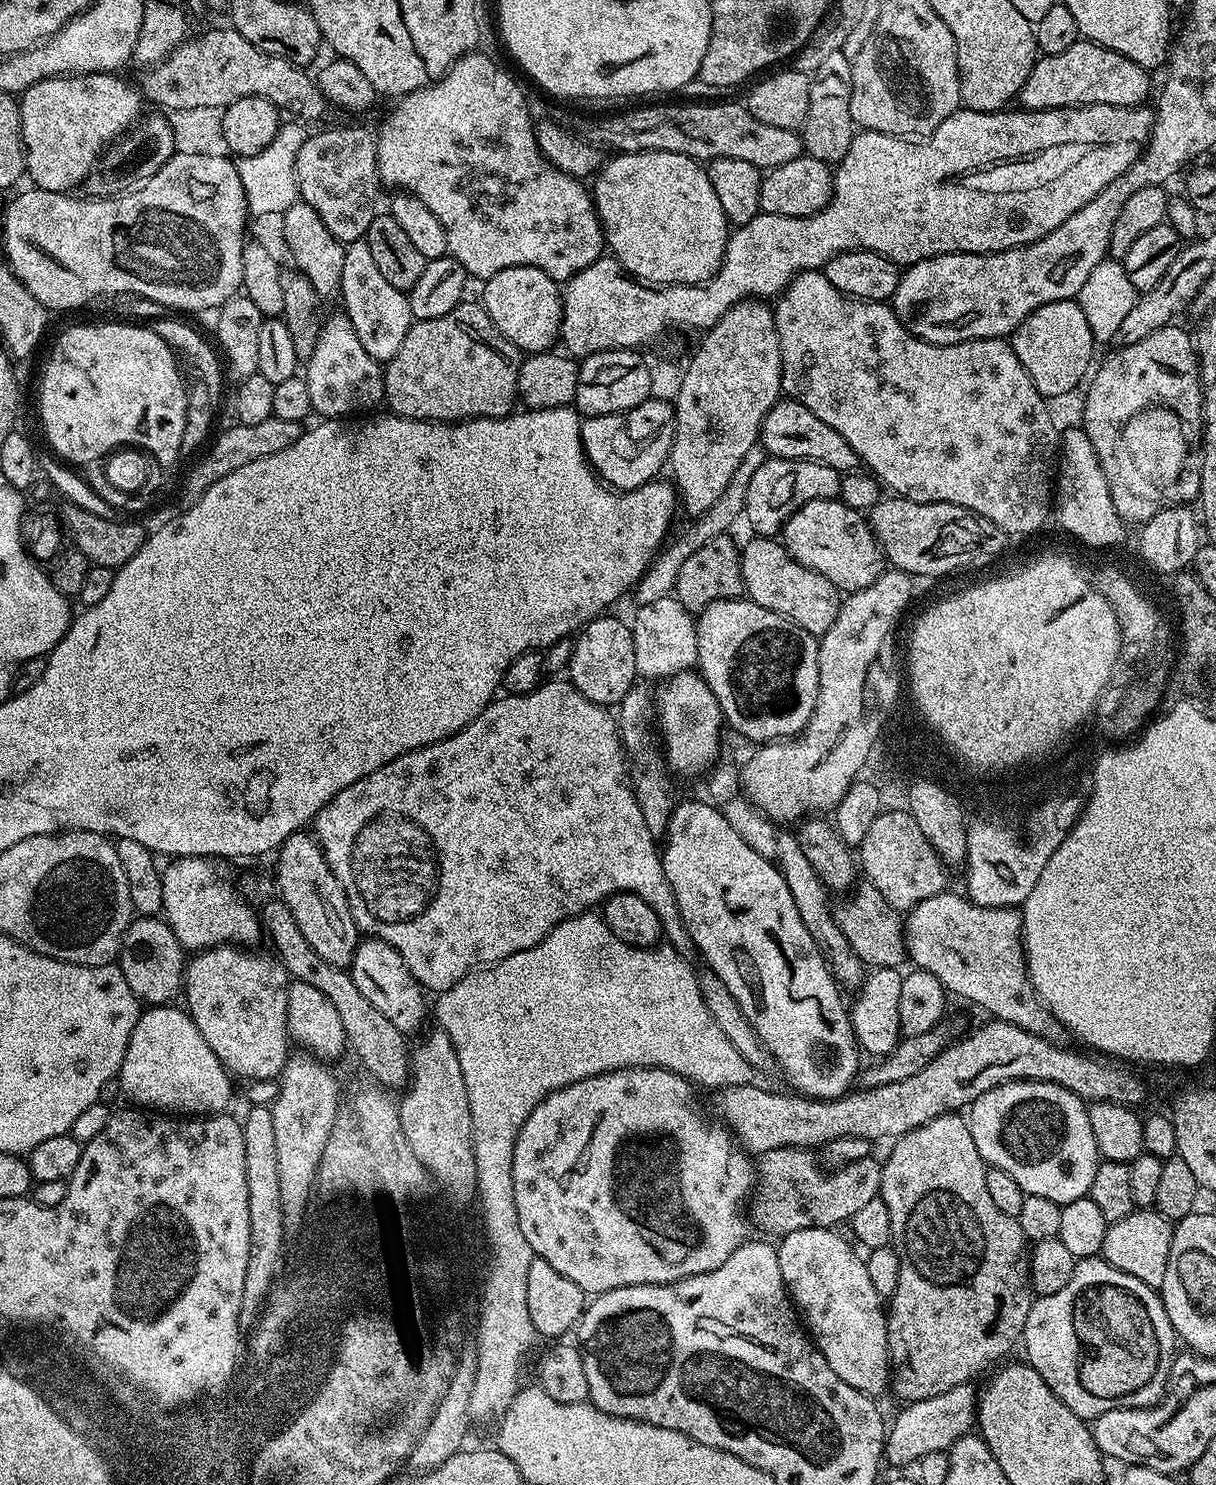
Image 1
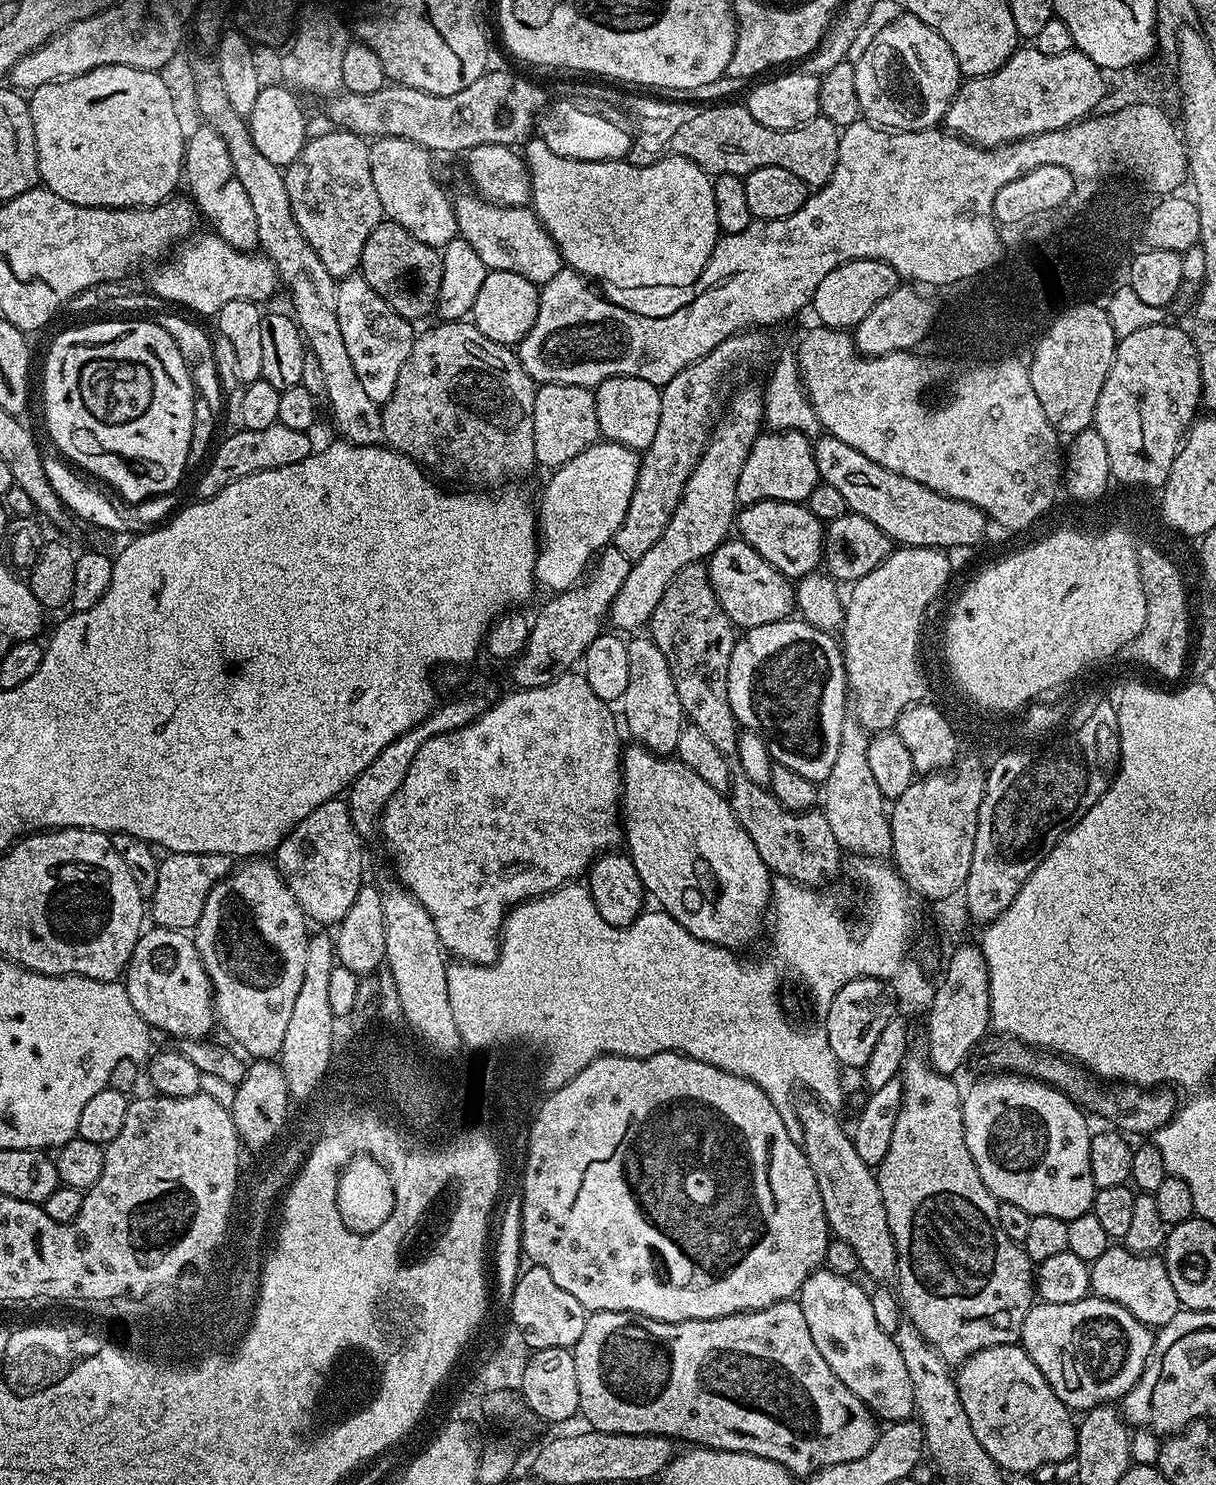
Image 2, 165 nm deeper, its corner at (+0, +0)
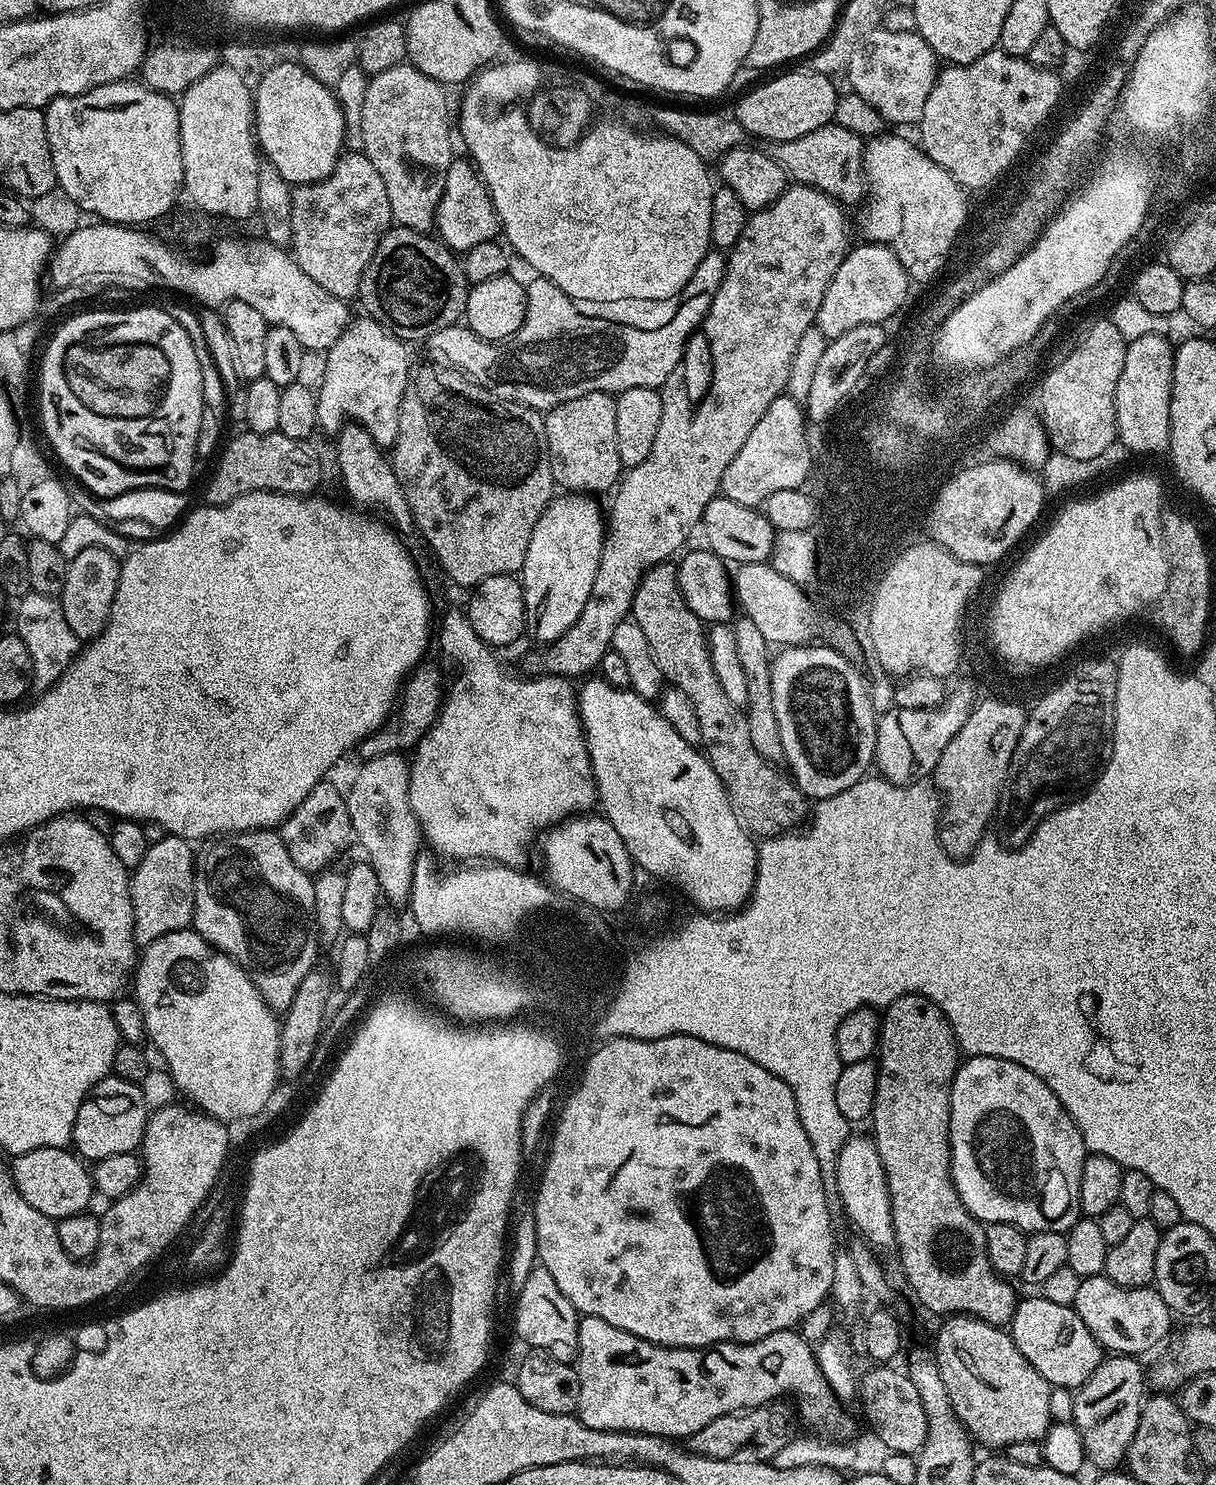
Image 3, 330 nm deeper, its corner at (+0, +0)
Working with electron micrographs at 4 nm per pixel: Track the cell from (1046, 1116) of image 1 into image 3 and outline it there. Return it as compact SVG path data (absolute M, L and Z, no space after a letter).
M968 1056L957 1067L950 1094L948 1145L952 1151L952 1184L968 1213L981 1224L1006 1222L1026 1234L1067 1233L1081 1219L1084 1139L1054 1090L1038 1074L1026 1070L1026 1066L1018 1066L1018 1062L1006 1058Z

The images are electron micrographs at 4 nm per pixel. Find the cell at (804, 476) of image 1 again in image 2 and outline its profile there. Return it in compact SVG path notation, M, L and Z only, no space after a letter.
M765 431L757 436L738 478L737 505L747 506L760 500L785 500L791 504L807 501L814 486L821 483L812 445L813 441L802 432Z

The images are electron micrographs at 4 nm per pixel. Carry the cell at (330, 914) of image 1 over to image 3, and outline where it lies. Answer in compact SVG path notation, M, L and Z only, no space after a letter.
M328 783L316 784L314 790L306 794L304 801L278 828L290 858L294 858L296 865L309 874L319 874L329 866L335 865L332 863L343 854L344 847L354 840L345 793L339 792L334 785Z

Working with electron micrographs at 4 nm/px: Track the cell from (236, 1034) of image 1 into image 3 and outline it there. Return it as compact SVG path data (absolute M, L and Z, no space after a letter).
M253 830L216 838L195 853L196 889L191 927L217 952L223 952L243 968L268 1007L287 1010L302 978L313 971L316 960L316 915L313 877L290 858L279 831Z

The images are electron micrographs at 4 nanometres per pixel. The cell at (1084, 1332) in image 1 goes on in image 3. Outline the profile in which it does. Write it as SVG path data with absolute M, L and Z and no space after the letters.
M1039 1294L1017 1303L1010 1321L1010 1335L1030 1366L1034 1366L1042 1378L1058 1388L1075 1390L1082 1387L1102 1359L1100 1343L1090 1330L1086 1330L1086 1322L1078 1318L1075 1308L1058 1306L1058 1302L1050 1302Z

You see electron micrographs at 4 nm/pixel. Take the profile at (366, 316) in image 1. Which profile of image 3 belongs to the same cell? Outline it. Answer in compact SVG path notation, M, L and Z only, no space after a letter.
M353 319L338 338L338 342L334 342L326 353L328 360L325 381L316 392L316 409L318 410L316 422L321 429L336 434L339 433L345 421L354 421L361 424L371 434L376 444L388 450L398 438L398 414L410 371L410 363L408 364L409 345L400 340L393 332L385 330L377 320L363 319Z

